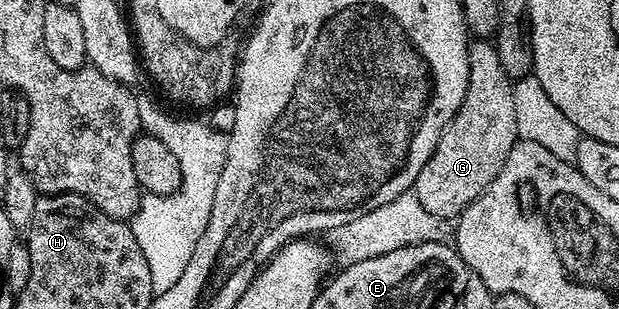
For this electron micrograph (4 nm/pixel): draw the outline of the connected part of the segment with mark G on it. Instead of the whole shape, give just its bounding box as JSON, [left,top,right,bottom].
[412,39,518,219]

